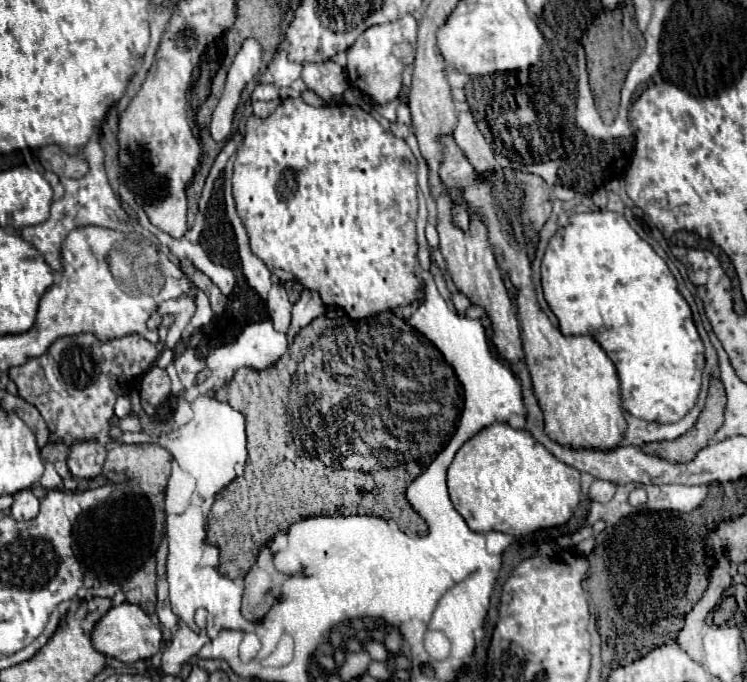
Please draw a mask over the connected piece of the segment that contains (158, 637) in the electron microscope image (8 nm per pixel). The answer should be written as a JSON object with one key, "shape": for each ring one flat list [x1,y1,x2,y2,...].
{"shape":[[121,603,121,605,111,607,107,611,107,615,95,625,91,639,93,639,93,647,99,653,103,653,107,657,115,657,123,663,151,659,161,649,161,643,163,643,161,629,157,625,153,625,153,621,149,619,149,615,143,609,139,609,137,605,131,605,131,603]]}

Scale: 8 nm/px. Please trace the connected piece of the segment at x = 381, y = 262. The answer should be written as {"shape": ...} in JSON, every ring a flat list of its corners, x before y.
{"shape":[[303,99,283,101,267,119,251,115,245,125,243,145,237,151,233,167,233,197,237,205,237,215,243,221,251,251,269,269,283,269,293,273,305,289,319,291,325,305,341,307,351,319,363,319,381,311,395,309,399,305,409,305,421,299,421,281,415,277,417,269,417,245,415,245,415,219,417,219,417,161,403,139,387,133,367,111,361,107,351,107,345,103,337,105,307,105]]}

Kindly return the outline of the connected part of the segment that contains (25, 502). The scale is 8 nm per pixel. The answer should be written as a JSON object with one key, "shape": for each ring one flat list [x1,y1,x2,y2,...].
{"shape":[[21,489,13,495,13,505,11,505,11,517,15,521,29,521,37,517,39,513,39,501,29,489]]}

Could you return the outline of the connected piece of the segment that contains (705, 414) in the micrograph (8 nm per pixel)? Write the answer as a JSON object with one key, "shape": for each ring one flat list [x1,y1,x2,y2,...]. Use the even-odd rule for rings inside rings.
{"shape":[[713,377,709,381,709,393,705,407,697,419,697,423,679,439,673,441,657,441,657,443,645,443,641,449,649,455,659,455,671,463,679,461,691,461,697,451,701,451,709,439,715,435,715,431,723,423,723,409,725,409,725,389,719,377]]}

